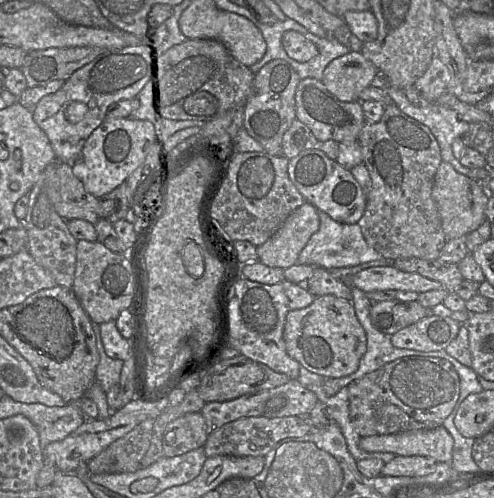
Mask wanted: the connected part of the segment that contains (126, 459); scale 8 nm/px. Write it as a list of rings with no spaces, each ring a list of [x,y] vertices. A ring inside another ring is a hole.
[[[146,419],[87,463],[89,474],[133,473],[147,452],[155,419]]]

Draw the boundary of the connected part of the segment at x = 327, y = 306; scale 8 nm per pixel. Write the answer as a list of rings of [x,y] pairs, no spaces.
[[[334,295],[317,296],[307,307],[290,311],[283,337],[287,353],[305,369],[329,378],[354,373],[367,348],[366,332],[350,300]]]

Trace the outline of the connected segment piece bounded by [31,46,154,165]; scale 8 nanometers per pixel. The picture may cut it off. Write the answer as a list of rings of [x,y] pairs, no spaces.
[[[149,46],[107,49],[63,80],[56,92],[38,101],[31,110],[32,117],[47,136],[55,161],[73,165],[80,159],[85,141],[104,121],[107,108],[118,101],[134,99],[148,82],[153,62],[154,49]]]

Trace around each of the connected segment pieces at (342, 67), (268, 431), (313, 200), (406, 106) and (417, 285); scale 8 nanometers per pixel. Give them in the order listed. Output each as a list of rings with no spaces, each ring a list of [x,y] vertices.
[[[350,51],[329,63],[321,82],[339,100],[351,102],[358,100],[360,92],[371,86],[378,73],[361,52]]]
[[[261,416],[244,417],[229,422],[219,429],[209,433],[203,448],[206,457],[217,455],[235,457],[265,457],[265,455],[279,441],[290,437],[300,437],[309,432],[308,425],[299,416],[286,416],[277,418],[266,418]]]
[[[313,148],[300,152],[289,160],[288,174],[291,182],[306,202],[323,211],[339,223],[356,224],[366,209],[365,194],[350,170],[336,160],[330,159],[321,149]]]
[[[387,87],[387,90],[393,103],[403,113],[430,129],[439,145],[442,160],[453,166],[460,174],[470,175],[470,168],[463,166],[452,151],[453,141],[468,132],[470,123],[461,119],[454,110],[447,107],[424,102],[415,105],[408,100],[404,90],[391,87]]]
[[[374,266],[355,274],[350,286],[365,293],[375,290],[406,290],[417,293],[444,288],[435,280],[418,273],[404,272],[393,266]]]

